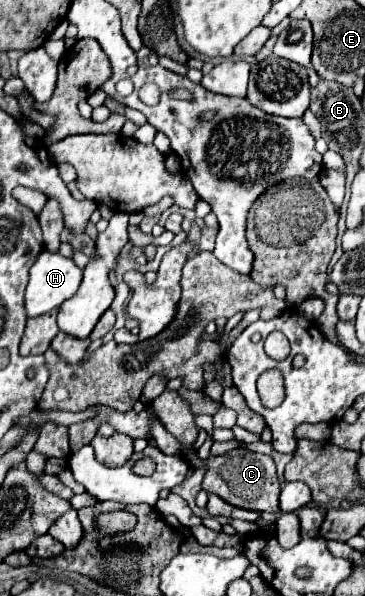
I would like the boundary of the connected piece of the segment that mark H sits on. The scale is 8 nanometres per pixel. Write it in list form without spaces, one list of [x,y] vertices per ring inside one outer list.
[[[43,250],[31,266],[25,290],[27,316],[41,316],[59,308],[77,292],[81,278],[83,272],[71,258],[63,258],[59,252],[51,254]]]

